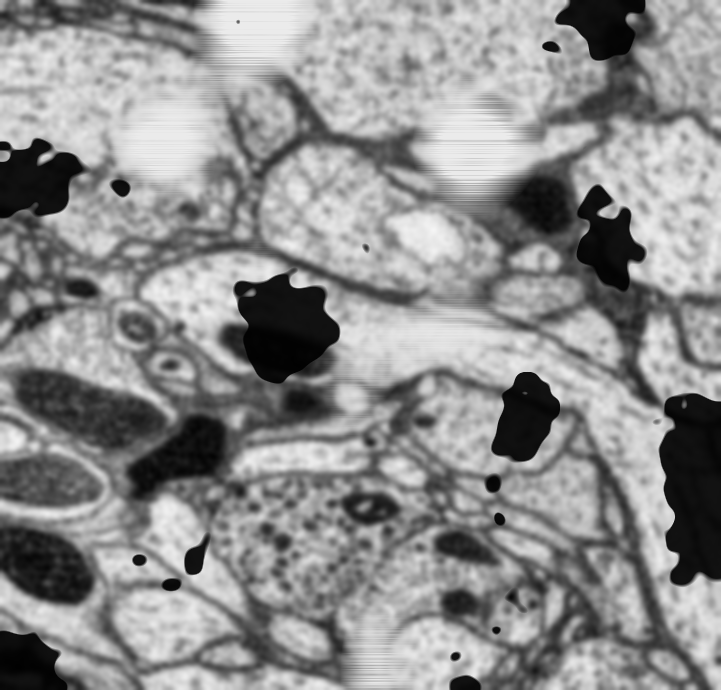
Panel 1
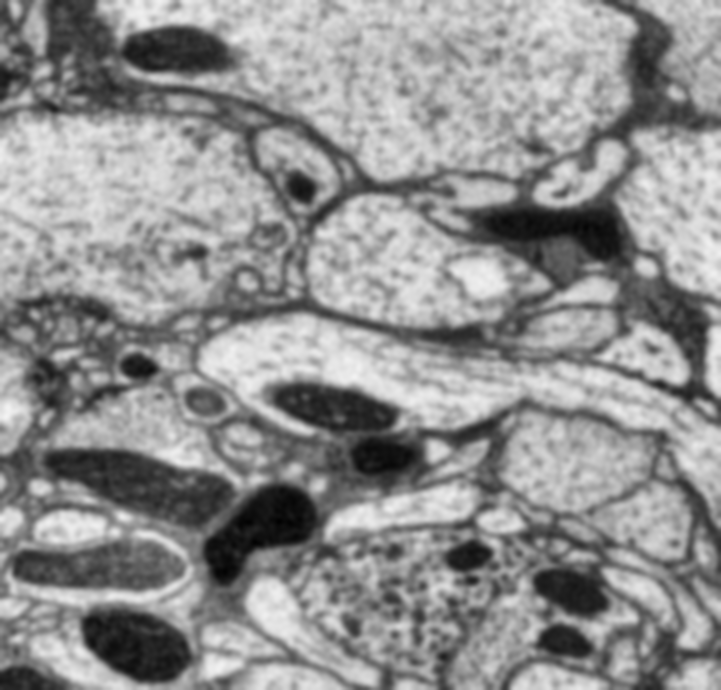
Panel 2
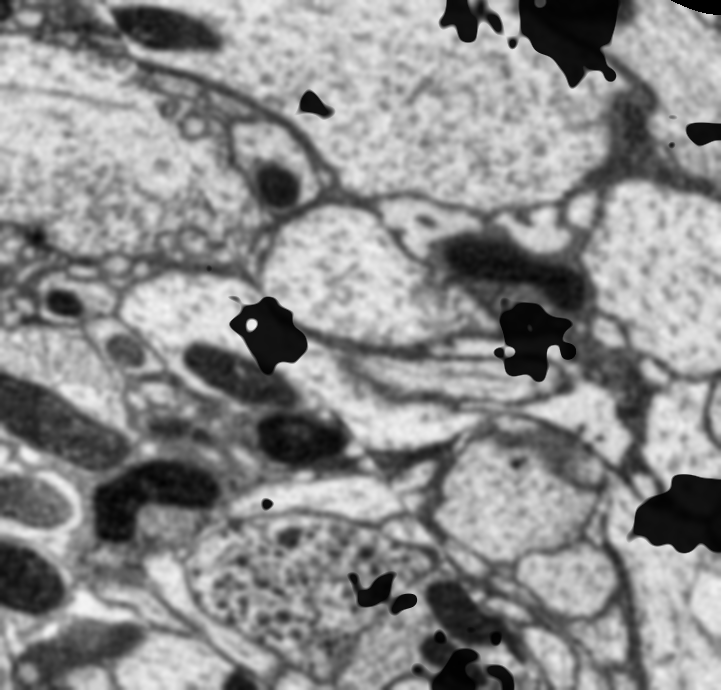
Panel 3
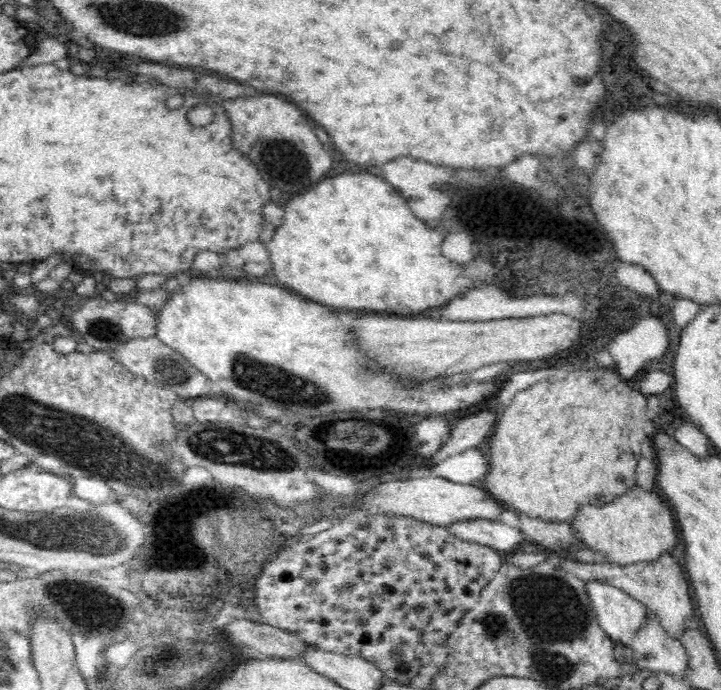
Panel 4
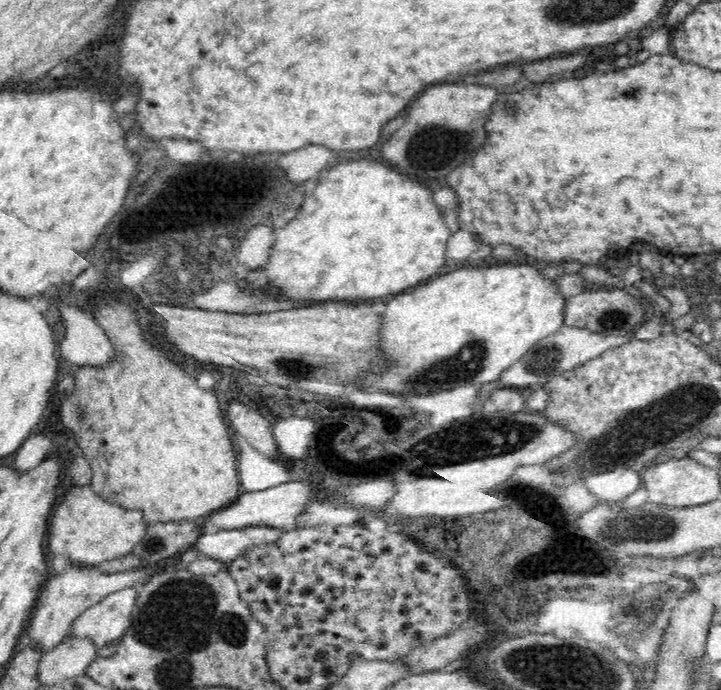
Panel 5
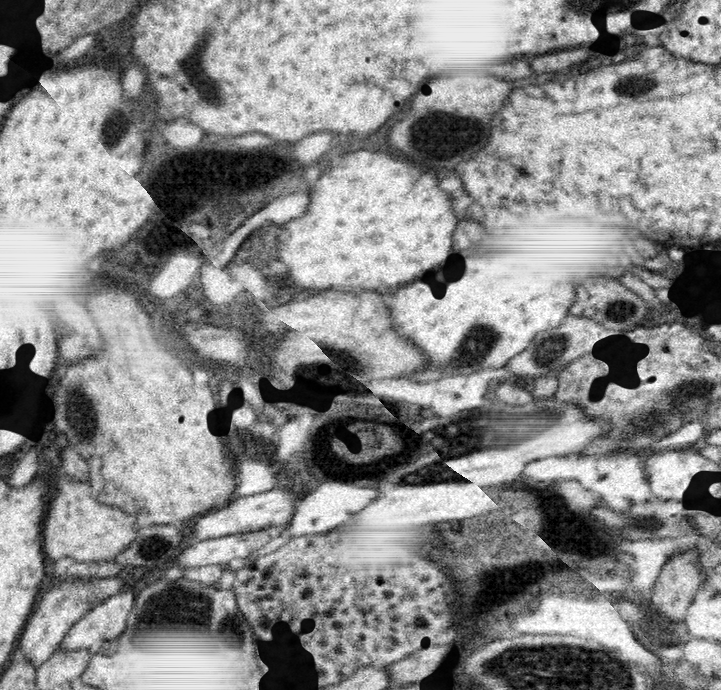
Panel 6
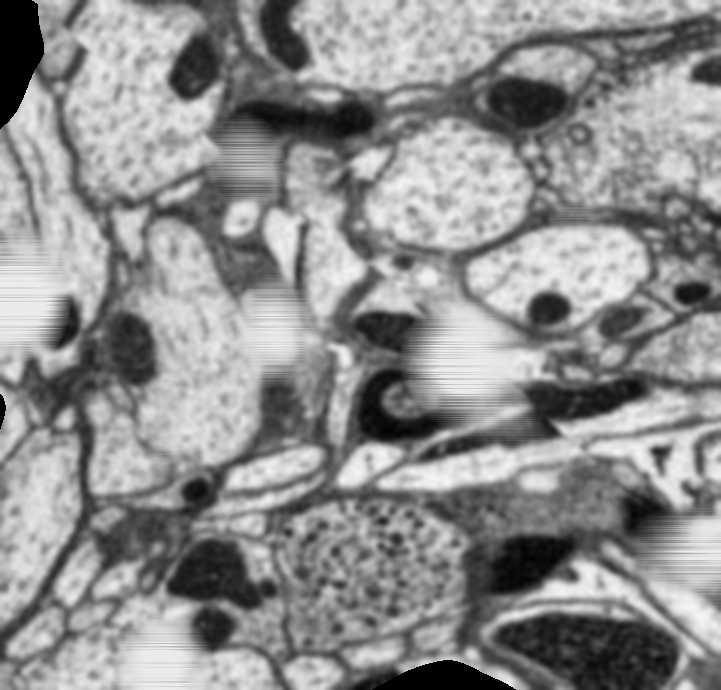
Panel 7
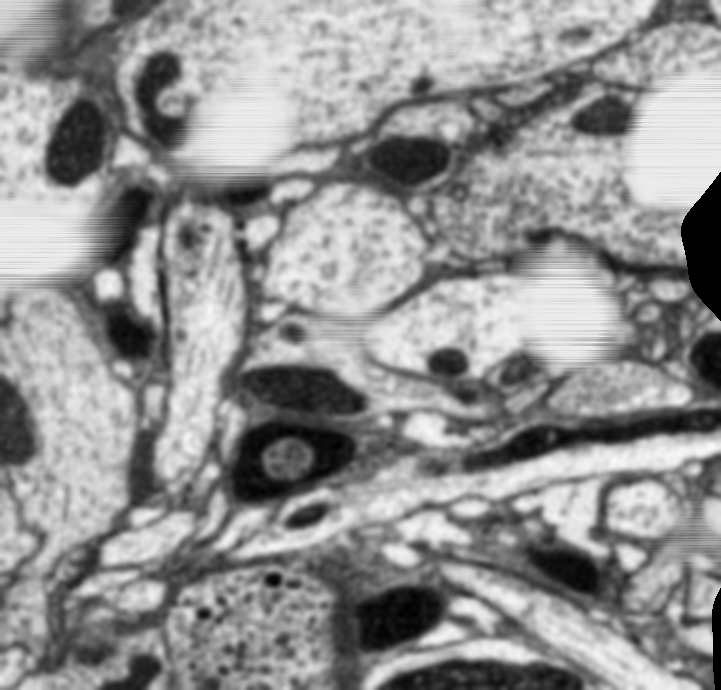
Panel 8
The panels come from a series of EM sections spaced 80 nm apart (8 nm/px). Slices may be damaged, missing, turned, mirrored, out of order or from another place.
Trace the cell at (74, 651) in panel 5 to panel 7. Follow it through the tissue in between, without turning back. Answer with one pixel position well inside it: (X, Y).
(88, 614)

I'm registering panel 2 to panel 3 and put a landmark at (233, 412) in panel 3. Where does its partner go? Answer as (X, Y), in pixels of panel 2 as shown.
(317, 439)

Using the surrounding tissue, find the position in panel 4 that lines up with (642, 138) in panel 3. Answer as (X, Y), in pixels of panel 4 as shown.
(649, 86)

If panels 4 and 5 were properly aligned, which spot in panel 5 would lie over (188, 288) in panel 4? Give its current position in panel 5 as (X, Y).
(522, 282)

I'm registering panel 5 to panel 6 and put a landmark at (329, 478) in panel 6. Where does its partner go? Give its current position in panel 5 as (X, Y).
(327, 473)

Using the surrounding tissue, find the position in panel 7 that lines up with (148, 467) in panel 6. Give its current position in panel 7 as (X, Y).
(198, 413)

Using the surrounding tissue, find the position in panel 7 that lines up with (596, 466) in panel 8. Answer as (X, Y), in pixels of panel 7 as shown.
(695, 416)

